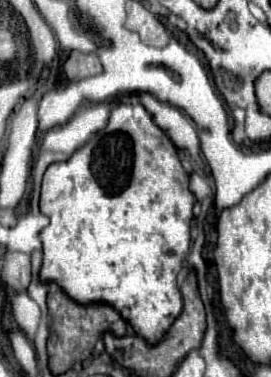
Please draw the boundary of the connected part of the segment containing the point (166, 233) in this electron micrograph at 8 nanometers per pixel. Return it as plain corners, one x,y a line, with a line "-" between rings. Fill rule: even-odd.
117,104
111,110
111,118
105,130
97,132
85,146
81,146
69,160
65,162
55,162
47,168
43,176
43,186
41,186
41,212
49,216
49,226
41,232
41,242
43,242
43,266
41,266
41,280
43,282
57,282
73,300
79,304
89,304
89,302
105,302
111,304
131,326
133,330
143,336
149,344
157,344
163,334
169,330
173,320
181,314
183,310
183,298
177,286
177,274
183,268
183,260
189,252
189,242
191,242
191,218
193,218
193,204
195,196
189,190
189,174
183,170
177,148
169,140
169,136
153,122
151,114
143,104

